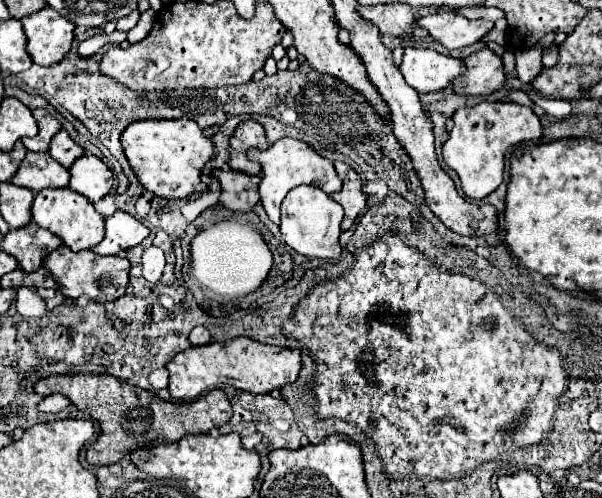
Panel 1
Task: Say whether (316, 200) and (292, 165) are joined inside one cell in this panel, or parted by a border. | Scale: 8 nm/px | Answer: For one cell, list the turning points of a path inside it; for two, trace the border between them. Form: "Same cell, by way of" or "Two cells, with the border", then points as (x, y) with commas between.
Two cells, with the border (278, 226), (280, 225), (282, 202), (291, 189), (301, 185), (314, 185), (331, 196)

